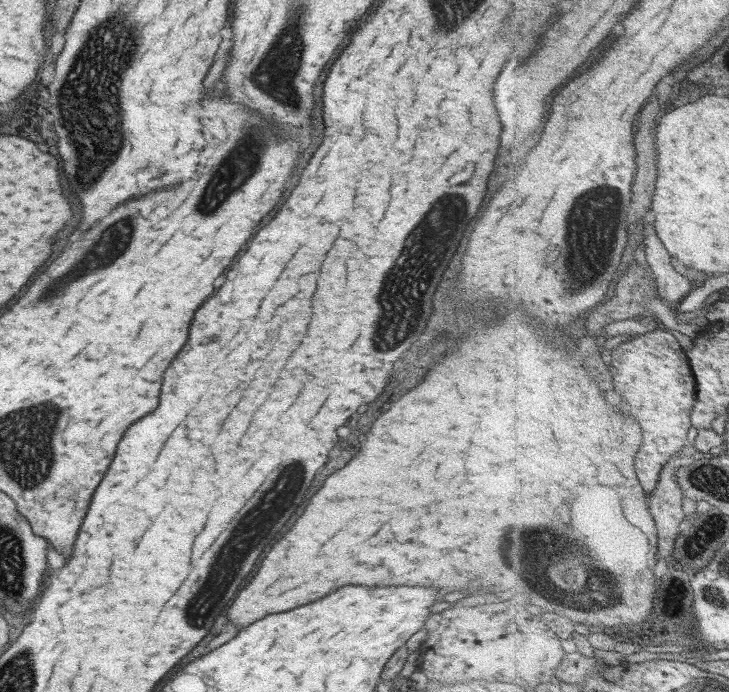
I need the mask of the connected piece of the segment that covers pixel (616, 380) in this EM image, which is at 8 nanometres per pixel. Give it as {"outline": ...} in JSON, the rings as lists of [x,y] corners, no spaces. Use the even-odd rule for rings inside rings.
{"outline":[[[660,329],[648,334],[637,334],[630,340],[621,342],[612,348],[610,356],[609,372],[611,372],[613,390],[623,399],[633,399],[633,402],[621,399],[620,404],[616,405],[615,409],[622,413],[633,414],[635,420],[639,420],[639,424],[641,424],[643,444],[641,444],[641,450],[635,454],[635,472],[637,472],[637,478],[641,480],[643,488],[653,492],[653,488],[659,482],[659,474],[661,474],[663,466],[667,464],[667,460],[673,454],[675,454],[673,459],[679,459],[681,452],[687,448],[692,438],[691,410],[695,406],[697,382],[693,377],[693,370],[689,366],[685,351],[679,346],[677,338],[670,334],[669,330]]]}

